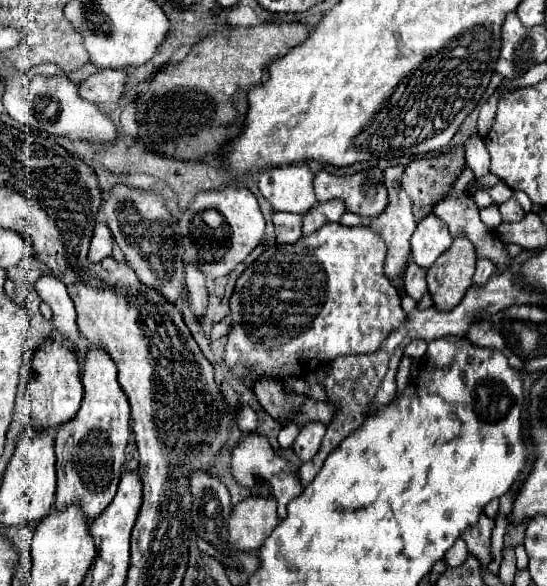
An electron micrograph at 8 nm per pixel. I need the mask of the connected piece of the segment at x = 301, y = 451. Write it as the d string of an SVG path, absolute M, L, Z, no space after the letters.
M310 422L310 424L304 424L296 442L294 442L294 452L296 456L302 460L302 462L310 462L314 458L314 454L318 452L320 444L322 444L322 438L326 434L326 426L320 424L320 422Z

